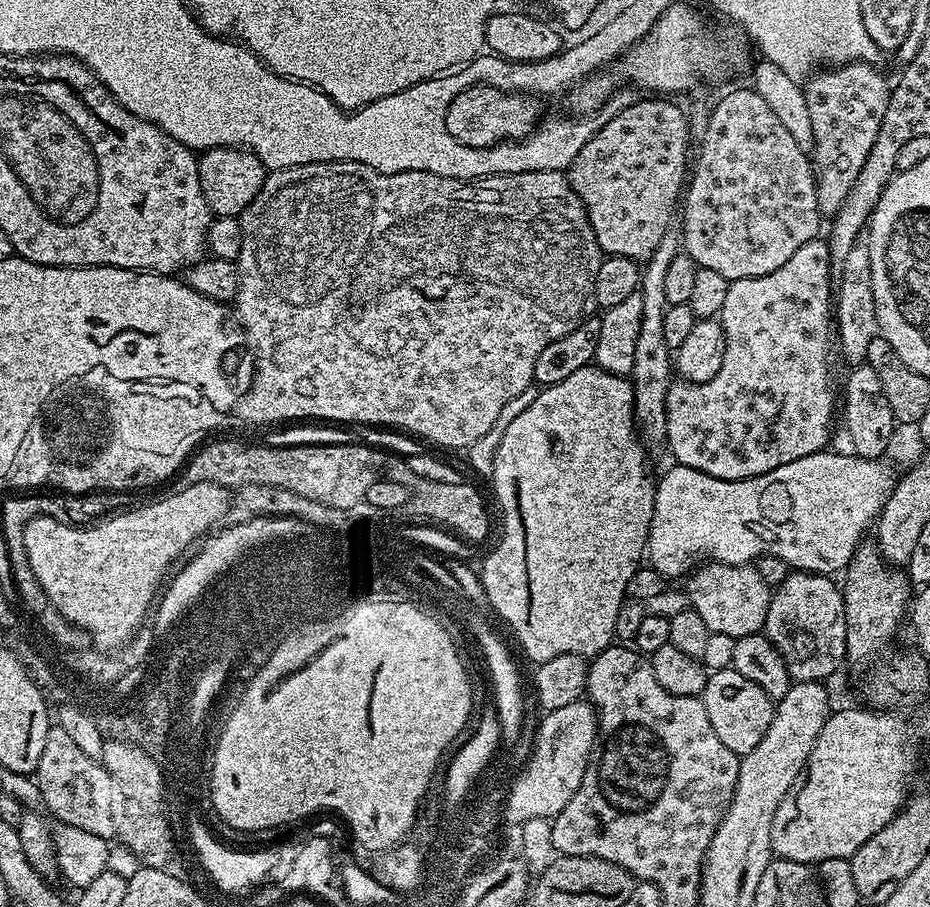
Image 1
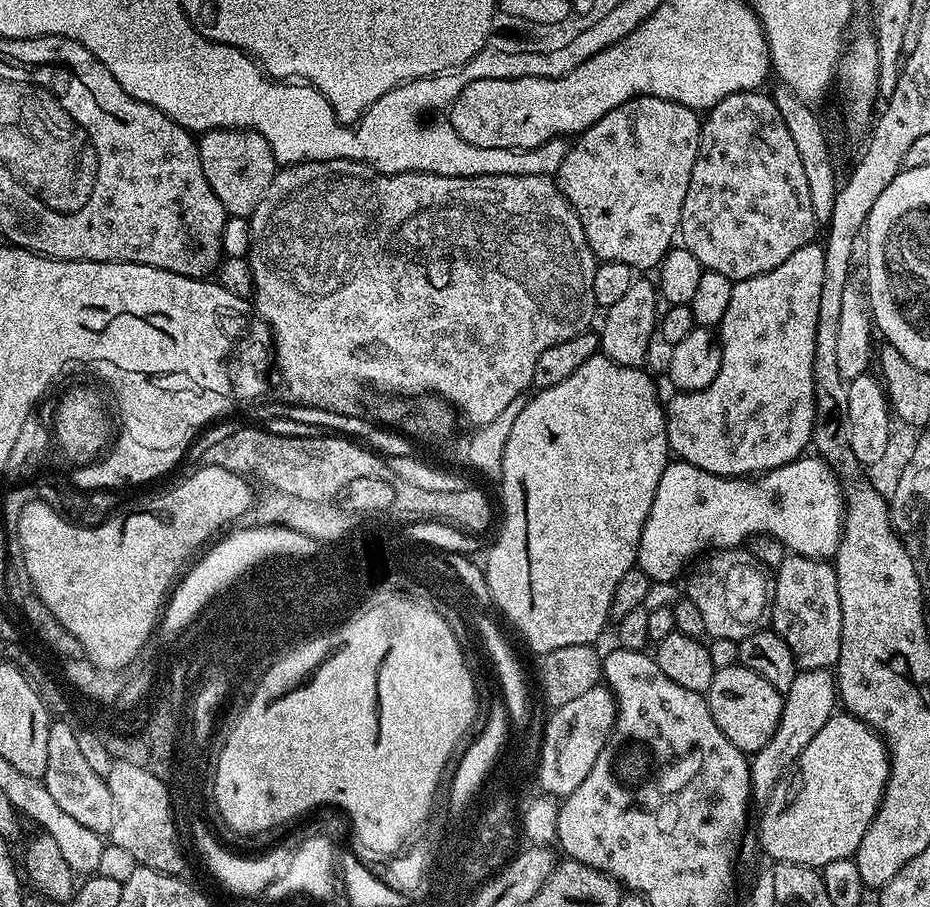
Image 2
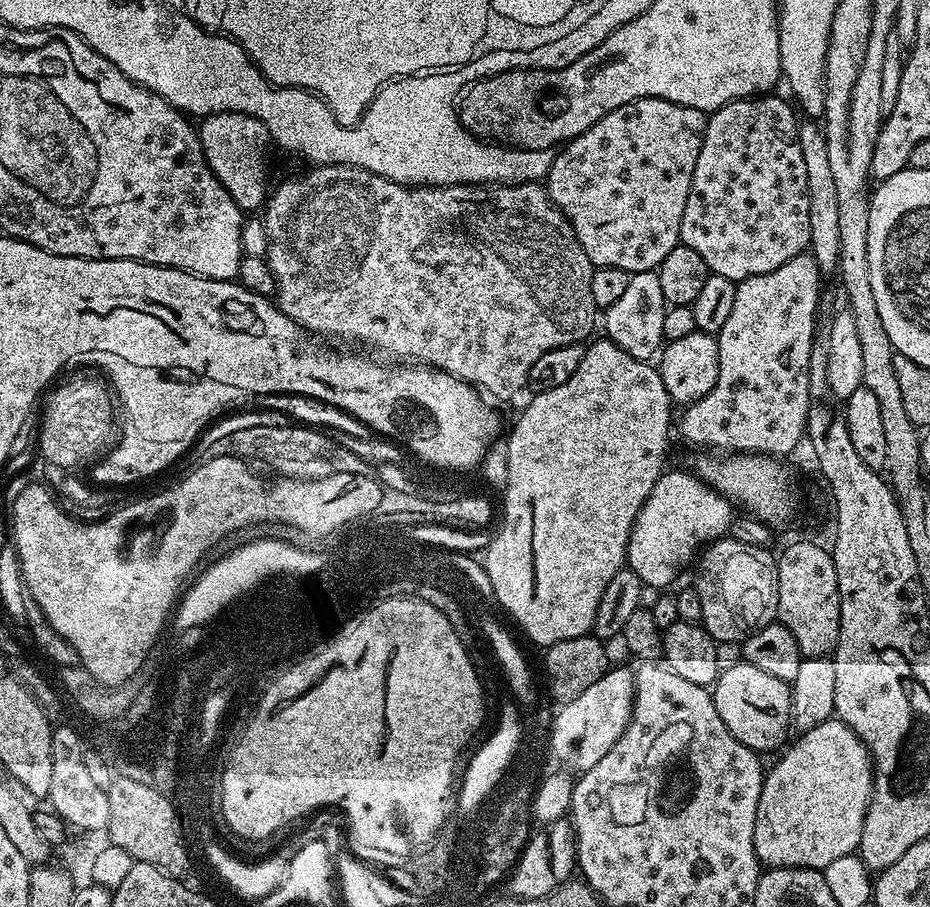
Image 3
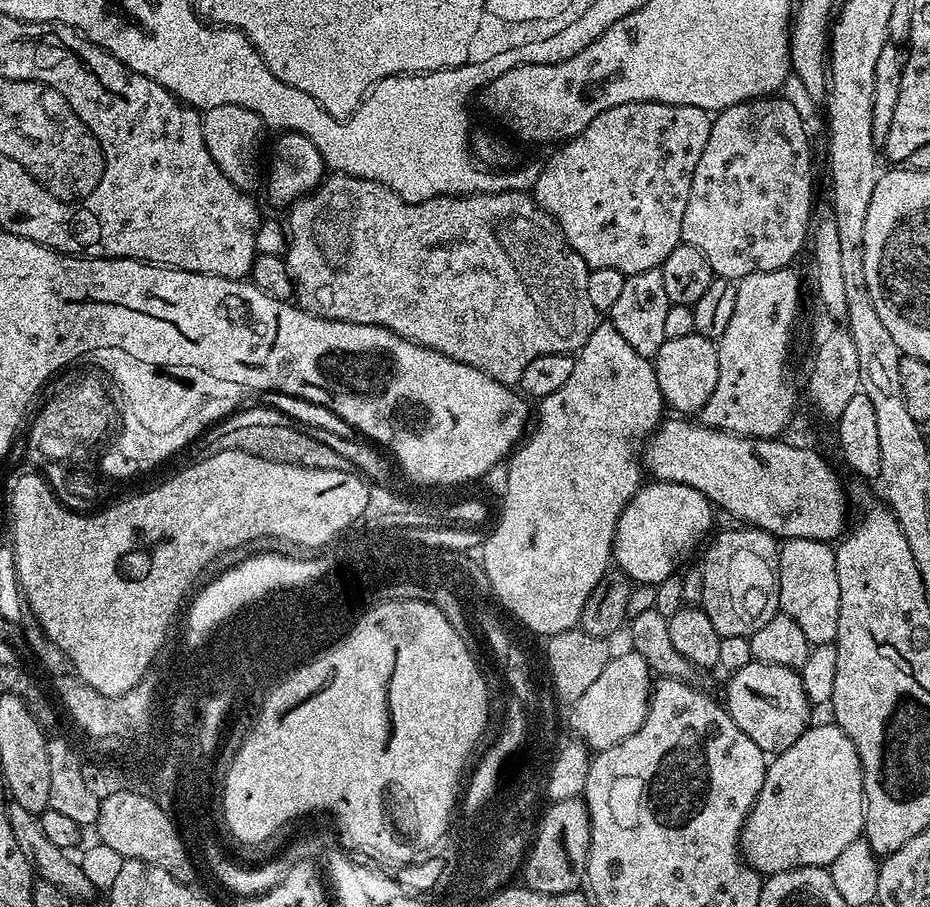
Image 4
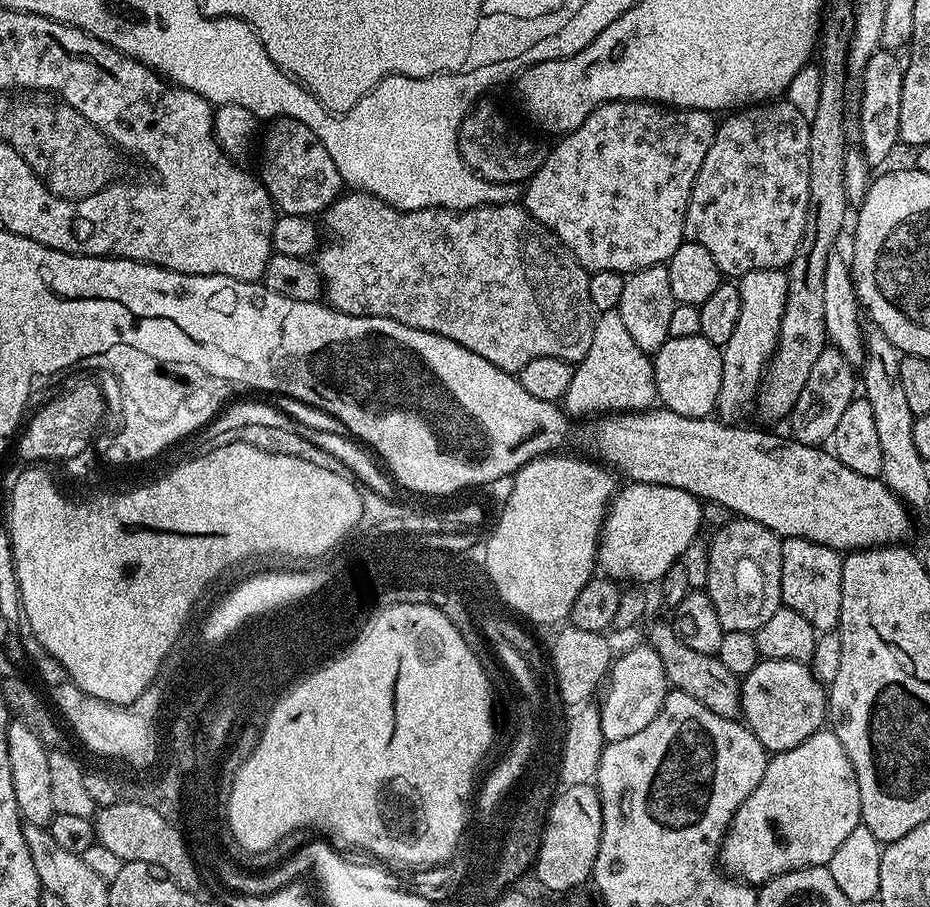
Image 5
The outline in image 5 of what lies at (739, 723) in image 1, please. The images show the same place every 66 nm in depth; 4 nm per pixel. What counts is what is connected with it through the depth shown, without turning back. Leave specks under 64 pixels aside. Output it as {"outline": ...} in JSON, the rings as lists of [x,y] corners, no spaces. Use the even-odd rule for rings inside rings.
{"outline":[[[761,659],[742,678],[740,710],[743,723],[769,754],[785,752],[794,750],[794,746],[825,727],[829,715],[828,692],[803,660]]]}

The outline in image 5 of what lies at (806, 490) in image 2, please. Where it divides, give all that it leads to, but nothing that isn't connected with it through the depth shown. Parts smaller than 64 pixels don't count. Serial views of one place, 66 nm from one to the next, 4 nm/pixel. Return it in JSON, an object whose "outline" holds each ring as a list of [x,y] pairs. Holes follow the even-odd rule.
{"outline":[[[628,482],[617,491],[612,498],[612,503],[608,506],[608,515],[604,518],[604,530],[600,533],[600,551],[598,553],[598,568],[601,573],[607,574],[612,580],[616,582],[623,582],[622,580],[630,580],[626,582],[635,582],[640,586],[648,586],[648,583],[659,582],[666,570],[670,570],[672,564],[677,563],[683,557],[686,546],[690,546],[690,542],[697,539],[701,535],[703,510],[701,508],[701,501],[697,500],[695,496],[691,496],[686,490],[678,490],[674,486],[658,486],[657,484],[637,484],[635,482]]]}

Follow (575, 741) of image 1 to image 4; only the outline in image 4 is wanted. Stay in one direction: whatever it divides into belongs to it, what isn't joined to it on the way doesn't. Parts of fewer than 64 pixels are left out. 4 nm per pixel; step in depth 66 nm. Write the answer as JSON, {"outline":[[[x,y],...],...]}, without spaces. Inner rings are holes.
{"outline":[[[625,650],[621,656],[613,655],[602,669],[602,675],[596,679],[578,698],[571,709],[572,724],[581,741],[589,749],[605,752],[610,746],[630,738],[648,713],[648,703],[652,700],[654,673],[649,668],[646,658],[637,652]]]}

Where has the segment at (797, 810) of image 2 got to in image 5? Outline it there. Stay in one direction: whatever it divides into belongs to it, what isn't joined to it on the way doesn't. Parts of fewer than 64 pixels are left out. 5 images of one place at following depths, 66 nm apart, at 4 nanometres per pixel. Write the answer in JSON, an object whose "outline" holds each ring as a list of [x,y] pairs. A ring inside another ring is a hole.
{"outline":[[[830,730],[816,732],[794,750],[775,753],[762,782],[738,806],[720,843],[718,863],[727,875],[763,886],[787,872],[827,866],[850,830],[861,827],[858,782],[842,742]]]}

